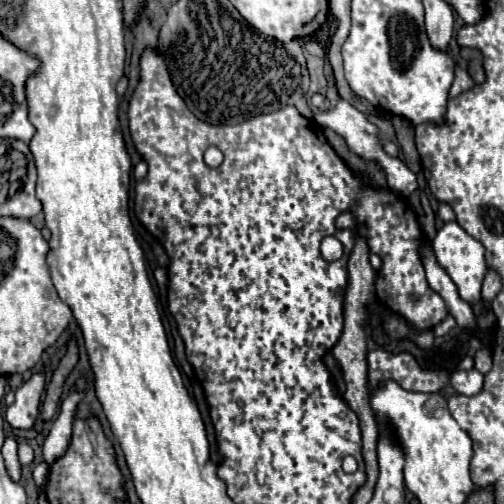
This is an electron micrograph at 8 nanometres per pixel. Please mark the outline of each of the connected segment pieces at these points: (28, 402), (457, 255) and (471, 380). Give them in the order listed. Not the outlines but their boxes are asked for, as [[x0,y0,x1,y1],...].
[[6,372,44,430],[432,222,486,304],[452,368,484,396]]

